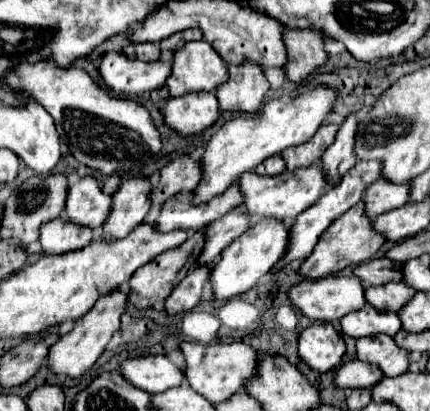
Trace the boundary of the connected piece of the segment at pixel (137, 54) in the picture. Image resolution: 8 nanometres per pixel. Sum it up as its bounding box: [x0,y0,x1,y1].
[122,42,160,62]

